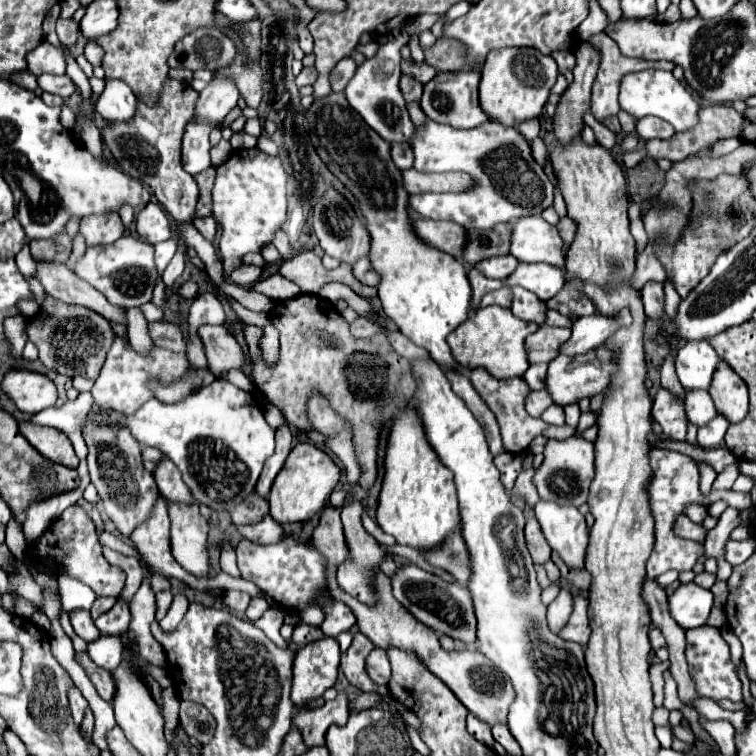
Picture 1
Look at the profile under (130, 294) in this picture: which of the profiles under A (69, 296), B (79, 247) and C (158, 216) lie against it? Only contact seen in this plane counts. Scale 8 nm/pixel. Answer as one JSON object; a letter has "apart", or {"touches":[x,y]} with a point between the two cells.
{"A":{"touches":[98,290]},"B":{"touches":[80,259]},"C":{"touches":[146,241]}}

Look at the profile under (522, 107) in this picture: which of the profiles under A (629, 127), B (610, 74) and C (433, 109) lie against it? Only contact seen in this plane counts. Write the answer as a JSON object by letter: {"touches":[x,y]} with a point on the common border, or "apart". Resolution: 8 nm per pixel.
{"A":"apart","B":"apart","C":{"touches":[479,98]}}

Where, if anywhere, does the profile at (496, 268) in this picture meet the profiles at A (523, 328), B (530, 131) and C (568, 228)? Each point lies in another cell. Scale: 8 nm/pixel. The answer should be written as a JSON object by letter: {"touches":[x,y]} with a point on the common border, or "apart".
{"A":"apart","B":"apart","C":"apart"}

